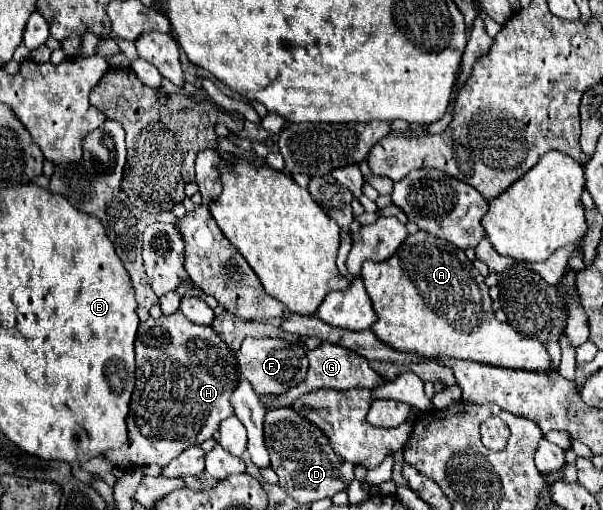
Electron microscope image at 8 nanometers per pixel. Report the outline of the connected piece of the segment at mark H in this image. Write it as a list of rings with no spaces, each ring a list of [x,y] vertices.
[[[183,312],[141,322],[135,340],[135,354],[137,384],[131,396],[131,410],[127,416],[129,436],[121,448],[109,450],[105,454],[105,460],[109,460],[115,468],[137,468],[147,464],[167,466],[185,448],[199,446],[205,440],[213,438],[213,434],[219,430],[219,422],[227,416],[233,416],[231,394],[237,388],[235,356],[215,330],[211,330],[209,326],[193,324]]]

